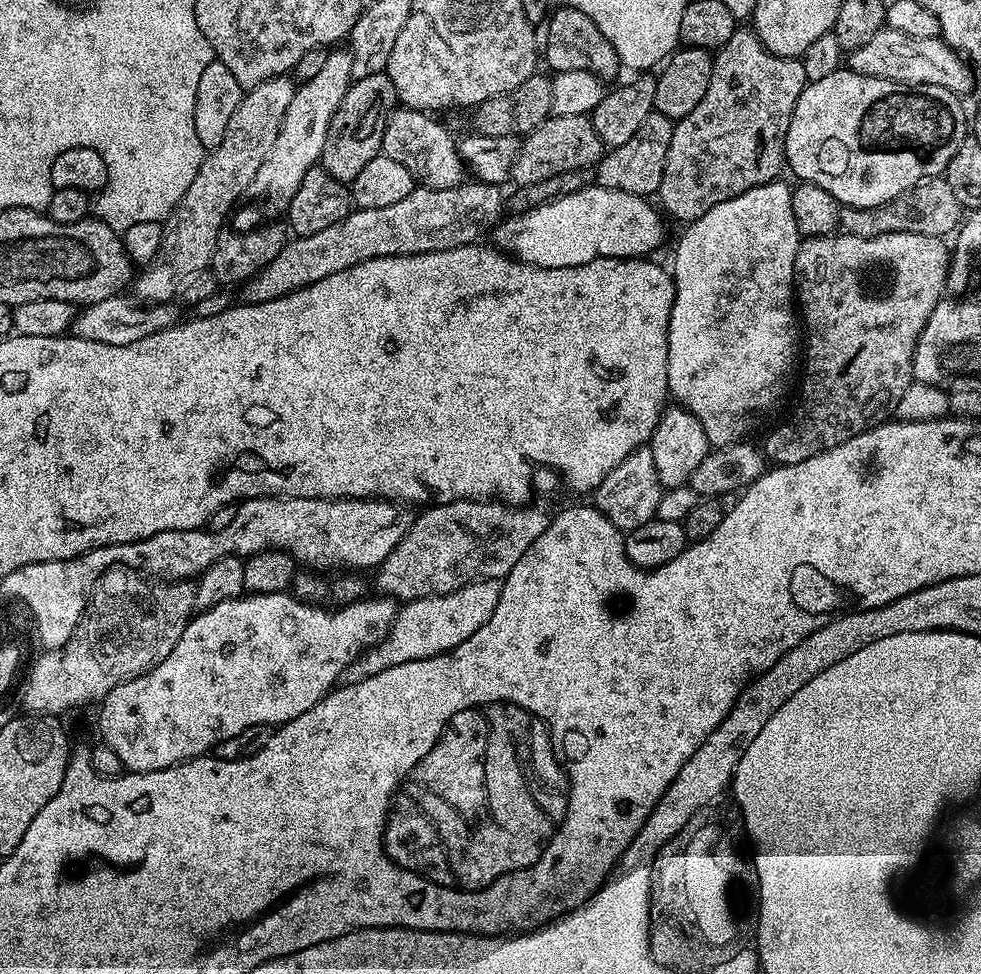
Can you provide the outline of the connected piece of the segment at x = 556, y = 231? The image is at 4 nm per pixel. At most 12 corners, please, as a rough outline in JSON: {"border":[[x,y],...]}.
{"border":[[589,186],[501,219],[494,244],[539,268],[644,258],[657,205]]}

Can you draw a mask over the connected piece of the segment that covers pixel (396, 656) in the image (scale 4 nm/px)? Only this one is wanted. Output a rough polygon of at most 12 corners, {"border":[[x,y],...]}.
{"border":[[499,579],[401,603],[376,647],[344,672],[365,680],[462,646],[487,624]]}

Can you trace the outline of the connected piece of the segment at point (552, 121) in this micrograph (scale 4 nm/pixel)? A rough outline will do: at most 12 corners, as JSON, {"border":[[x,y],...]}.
{"border":[[551,115],[523,137],[521,187],[595,167],[604,145],[588,116]]}

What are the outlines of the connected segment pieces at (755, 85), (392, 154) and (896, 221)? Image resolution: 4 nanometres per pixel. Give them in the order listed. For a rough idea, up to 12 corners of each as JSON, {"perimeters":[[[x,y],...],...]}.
{"perimeters":[[[751,27],[675,121],[659,207],[691,222],[786,168],[809,81]],[[393,109],[381,153],[419,187],[465,181],[459,145],[433,115]],[[943,175],[882,206],[841,207],[858,238],[913,232],[948,238],[960,203]]]}

